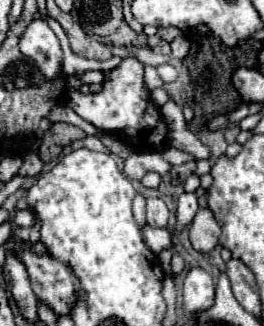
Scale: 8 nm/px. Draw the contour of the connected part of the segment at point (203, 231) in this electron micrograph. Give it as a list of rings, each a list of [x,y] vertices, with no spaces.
[[[199,209],[189,227],[189,239],[193,249],[203,255],[209,255],[219,245],[219,235],[221,227],[213,219],[213,213],[209,209]]]

